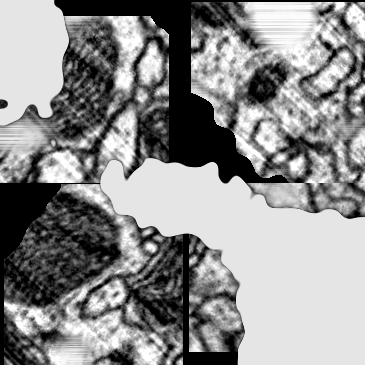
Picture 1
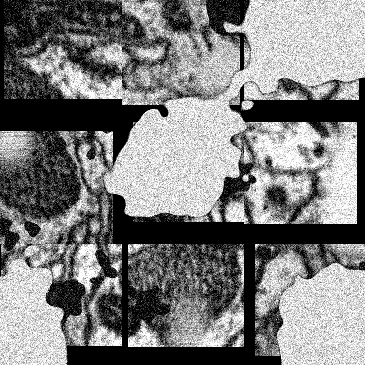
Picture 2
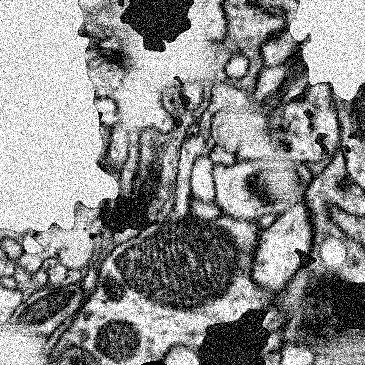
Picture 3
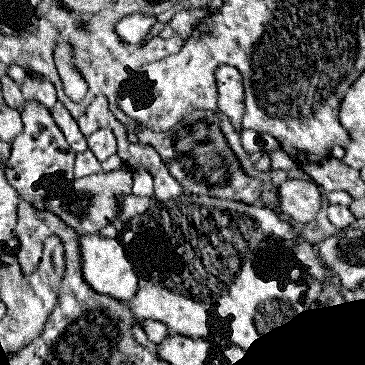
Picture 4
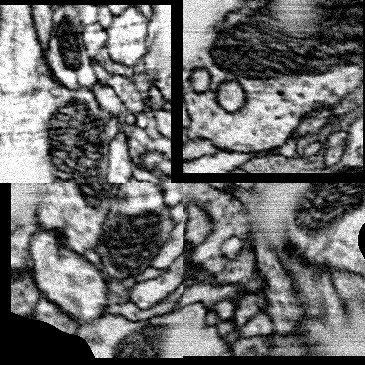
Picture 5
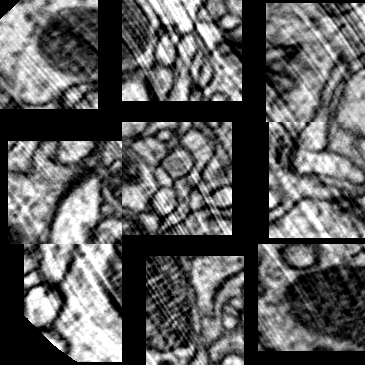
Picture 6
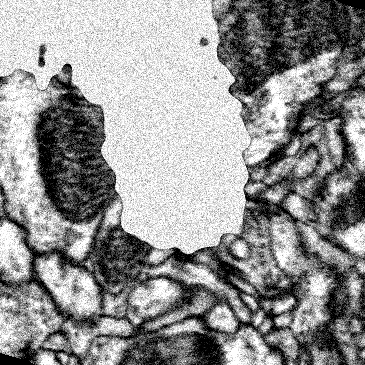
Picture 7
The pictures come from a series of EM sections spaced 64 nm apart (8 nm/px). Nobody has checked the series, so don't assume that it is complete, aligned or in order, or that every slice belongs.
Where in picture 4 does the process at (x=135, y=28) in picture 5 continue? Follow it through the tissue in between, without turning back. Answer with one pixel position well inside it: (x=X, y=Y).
(x=300, y=197)

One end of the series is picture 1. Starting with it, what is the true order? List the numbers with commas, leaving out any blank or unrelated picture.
1, 2, 4, 3, 6, 7, 5

